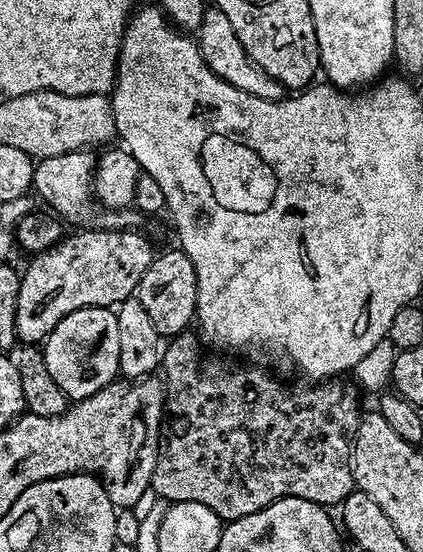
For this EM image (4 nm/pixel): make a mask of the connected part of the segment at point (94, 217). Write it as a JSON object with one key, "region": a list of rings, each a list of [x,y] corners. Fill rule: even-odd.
{"region":[[[91,151],[71,152],[58,154],[54,158],[46,158],[36,164],[36,173],[32,179],[32,188],[35,195],[45,200],[51,211],[61,221],[76,224],[72,226],[95,226],[97,228],[131,228],[141,227],[141,213],[132,208],[117,208],[102,210],[93,191],[92,178],[96,174],[97,157]],[[37,192],[37,193],[36,193]],[[56,212],[57,213],[56,213]]]}

